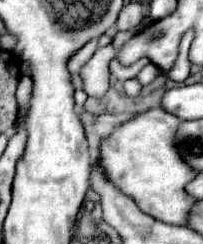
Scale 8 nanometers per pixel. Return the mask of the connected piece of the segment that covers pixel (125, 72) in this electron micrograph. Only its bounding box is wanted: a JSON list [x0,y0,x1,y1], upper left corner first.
[111,57,150,81]

